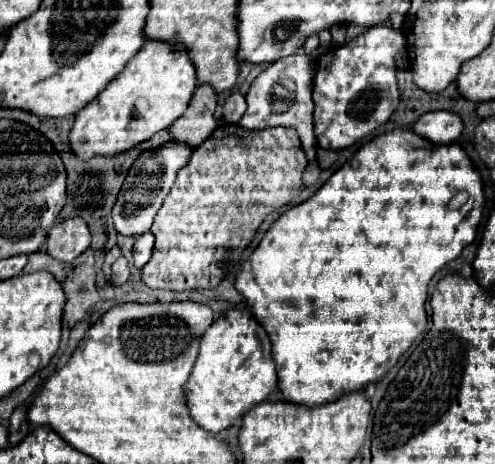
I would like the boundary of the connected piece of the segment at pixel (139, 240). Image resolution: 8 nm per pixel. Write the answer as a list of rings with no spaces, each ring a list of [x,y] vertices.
[[[145,232],[145,234],[137,236],[135,244],[133,244],[133,264],[137,268],[143,268],[149,262],[151,252],[153,252],[153,234]]]

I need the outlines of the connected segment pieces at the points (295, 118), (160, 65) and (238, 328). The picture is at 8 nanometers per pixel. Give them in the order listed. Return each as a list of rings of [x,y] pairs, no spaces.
[[[295,54],[277,60],[267,70],[263,70],[251,84],[247,92],[247,112],[239,120],[239,126],[247,130],[263,130],[269,126],[289,126],[299,132],[299,138],[303,142],[303,150],[309,160],[315,160],[317,152],[317,140],[311,126],[311,112],[313,112],[313,100],[311,100],[311,88],[313,88],[313,60],[307,54]]]
[[[143,42],[143,50],[127,62],[127,70],[123,70],[119,78],[113,78],[95,100],[75,114],[69,134],[71,152],[79,160],[89,160],[95,154],[121,154],[123,150],[133,150],[155,132],[169,128],[185,112],[195,88],[195,66],[187,50],[179,46],[169,48],[167,42]]]
[[[225,310],[219,314],[213,324],[203,332],[201,342],[199,342],[199,354],[195,360],[195,366],[191,370],[191,376],[185,384],[185,398],[187,398],[187,408],[189,416],[207,432],[219,434],[227,430],[235,420],[241,420],[241,416],[269,398],[271,394],[277,392],[277,372],[275,372],[275,362],[271,358],[271,342],[263,330],[263,326],[255,320],[255,316],[249,310]]]

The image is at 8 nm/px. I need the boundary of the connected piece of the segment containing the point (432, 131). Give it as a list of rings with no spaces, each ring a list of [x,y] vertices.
[[[427,112],[423,116],[419,116],[411,130],[415,134],[419,134],[421,138],[427,138],[433,144],[451,144],[459,138],[461,134],[461,118],[453,112]]]

